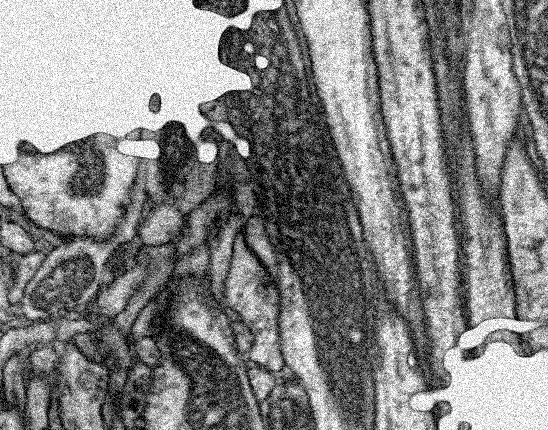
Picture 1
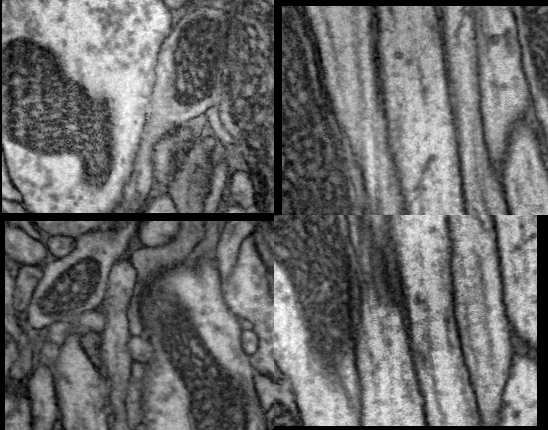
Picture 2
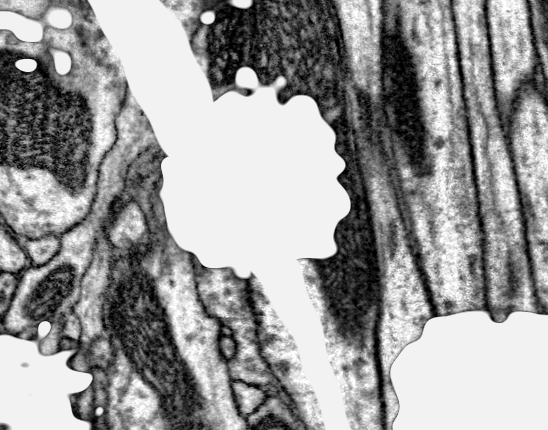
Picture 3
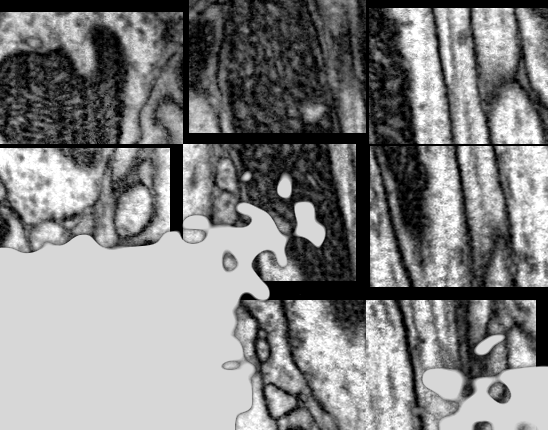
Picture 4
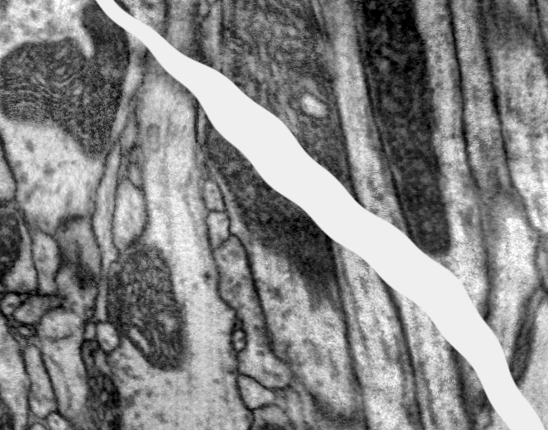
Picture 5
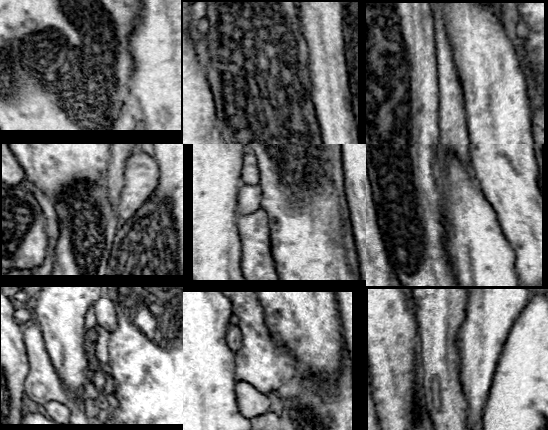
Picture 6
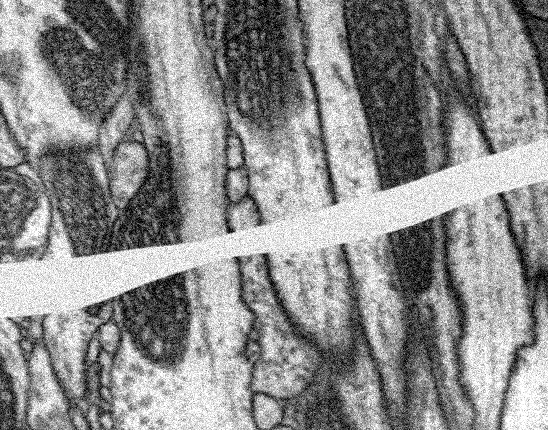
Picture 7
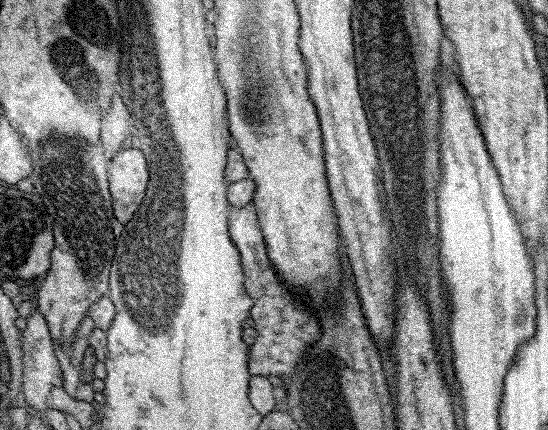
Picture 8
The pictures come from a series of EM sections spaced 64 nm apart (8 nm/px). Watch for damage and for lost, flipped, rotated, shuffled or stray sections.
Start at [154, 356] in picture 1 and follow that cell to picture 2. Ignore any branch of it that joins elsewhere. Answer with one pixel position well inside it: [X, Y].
[139, 350]

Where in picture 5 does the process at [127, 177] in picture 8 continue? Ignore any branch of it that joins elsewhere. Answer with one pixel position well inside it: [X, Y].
[130, 214]

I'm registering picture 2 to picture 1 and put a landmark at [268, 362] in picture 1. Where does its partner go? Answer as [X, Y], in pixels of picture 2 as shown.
[272, 368]

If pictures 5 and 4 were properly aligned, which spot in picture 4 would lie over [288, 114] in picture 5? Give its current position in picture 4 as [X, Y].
[283, 115]

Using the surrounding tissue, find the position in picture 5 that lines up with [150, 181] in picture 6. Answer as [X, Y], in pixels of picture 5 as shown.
[133, 205]

